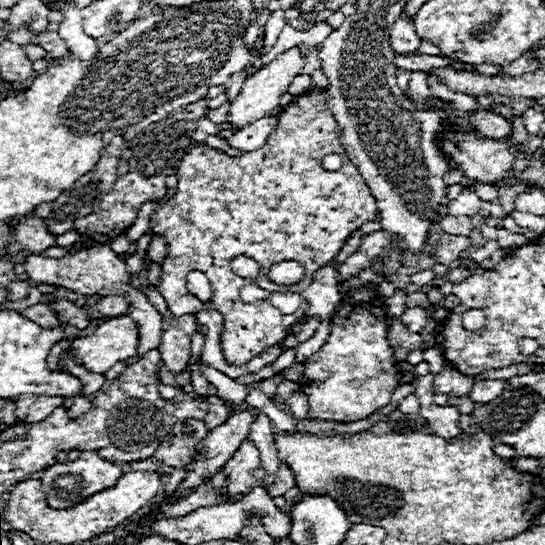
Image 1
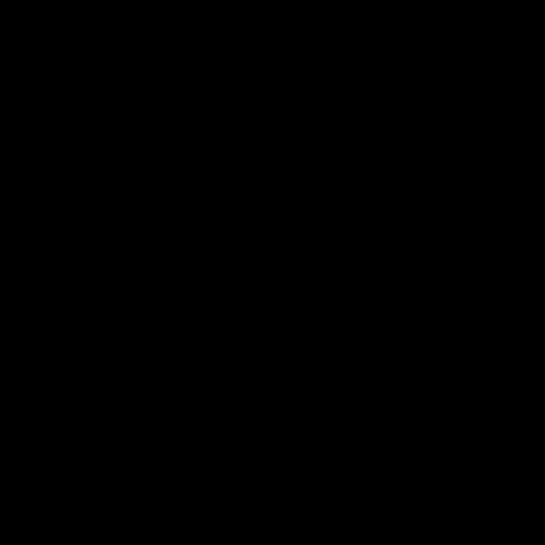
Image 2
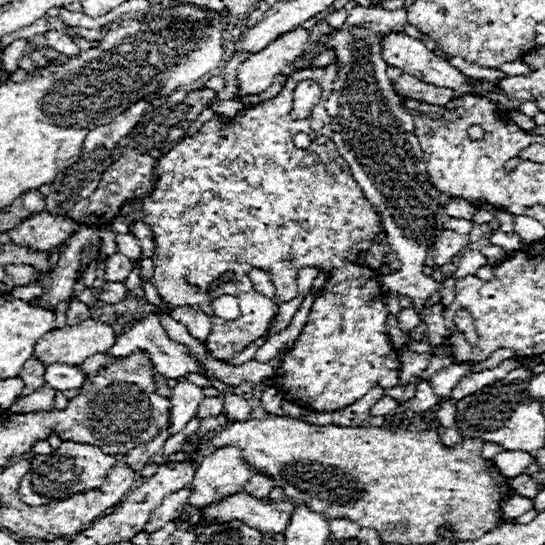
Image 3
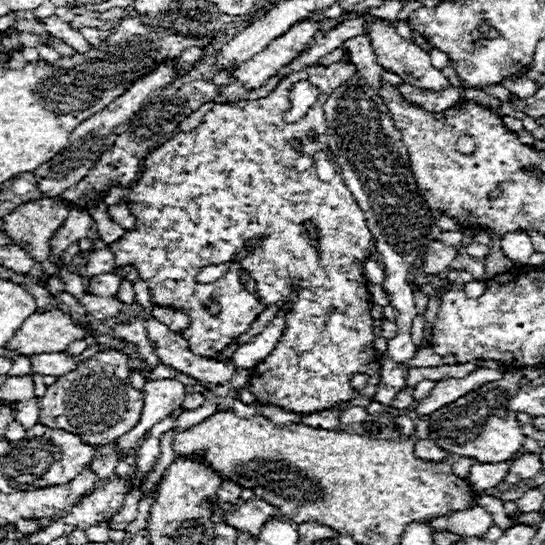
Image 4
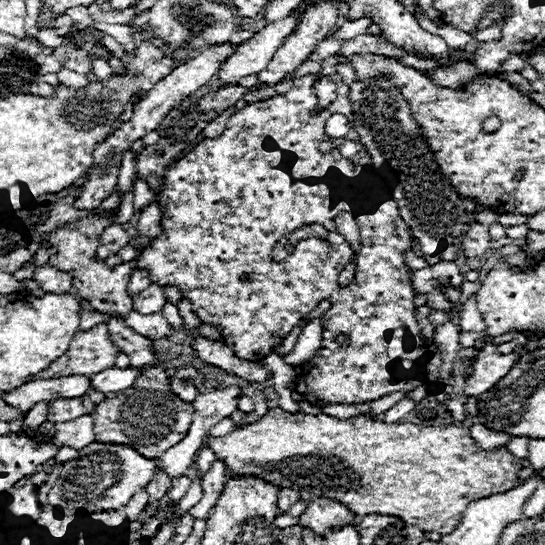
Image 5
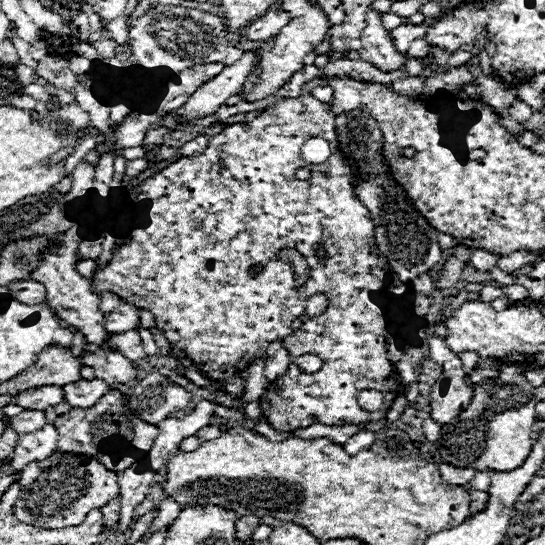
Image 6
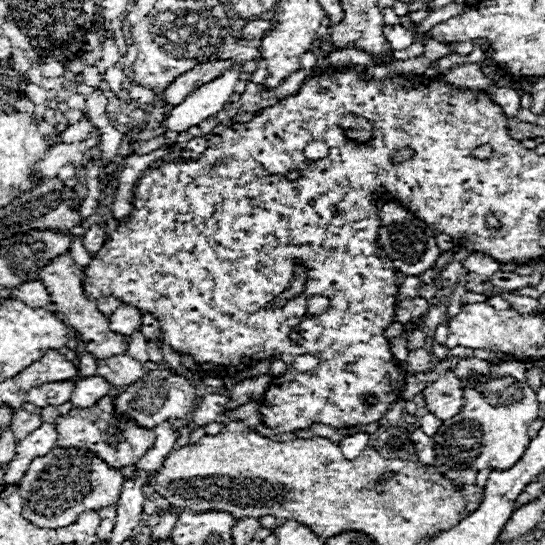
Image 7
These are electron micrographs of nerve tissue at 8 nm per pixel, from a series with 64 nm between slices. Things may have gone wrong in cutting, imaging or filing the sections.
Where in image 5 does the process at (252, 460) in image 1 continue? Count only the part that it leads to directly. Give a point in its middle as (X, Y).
(240, 536)

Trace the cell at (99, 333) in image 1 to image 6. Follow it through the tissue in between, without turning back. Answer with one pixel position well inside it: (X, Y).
(57, 367)

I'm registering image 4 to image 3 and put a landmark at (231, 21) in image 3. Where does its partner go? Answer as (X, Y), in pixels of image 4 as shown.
(233, 19)

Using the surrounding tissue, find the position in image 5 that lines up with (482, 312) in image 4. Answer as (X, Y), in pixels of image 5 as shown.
(523, 290)

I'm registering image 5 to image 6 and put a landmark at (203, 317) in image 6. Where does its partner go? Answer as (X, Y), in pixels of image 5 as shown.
(233, 297)

